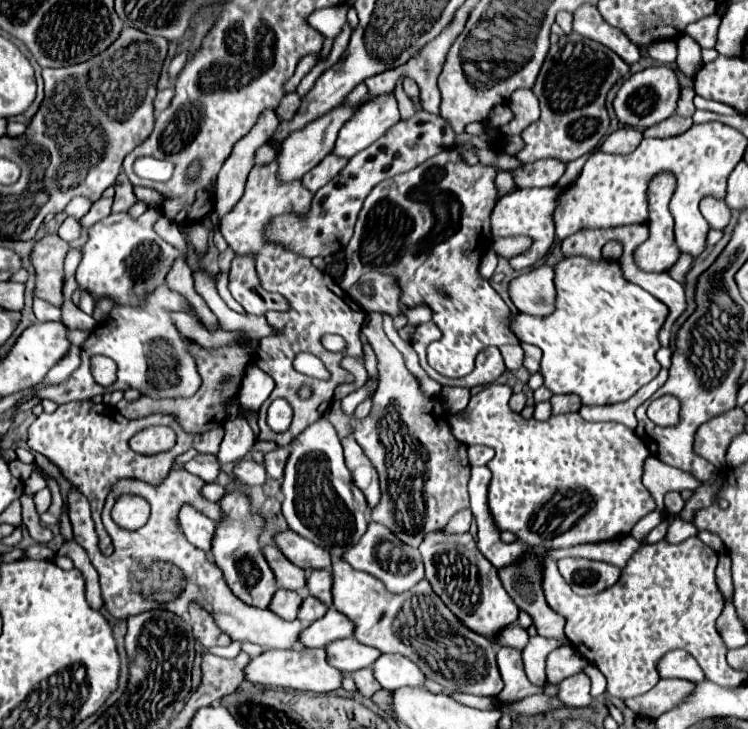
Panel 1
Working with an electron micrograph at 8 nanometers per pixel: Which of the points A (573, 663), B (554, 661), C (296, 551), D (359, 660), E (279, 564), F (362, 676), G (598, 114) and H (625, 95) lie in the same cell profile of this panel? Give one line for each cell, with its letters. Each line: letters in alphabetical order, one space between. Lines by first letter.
A B
C
D
E
F
G
H

